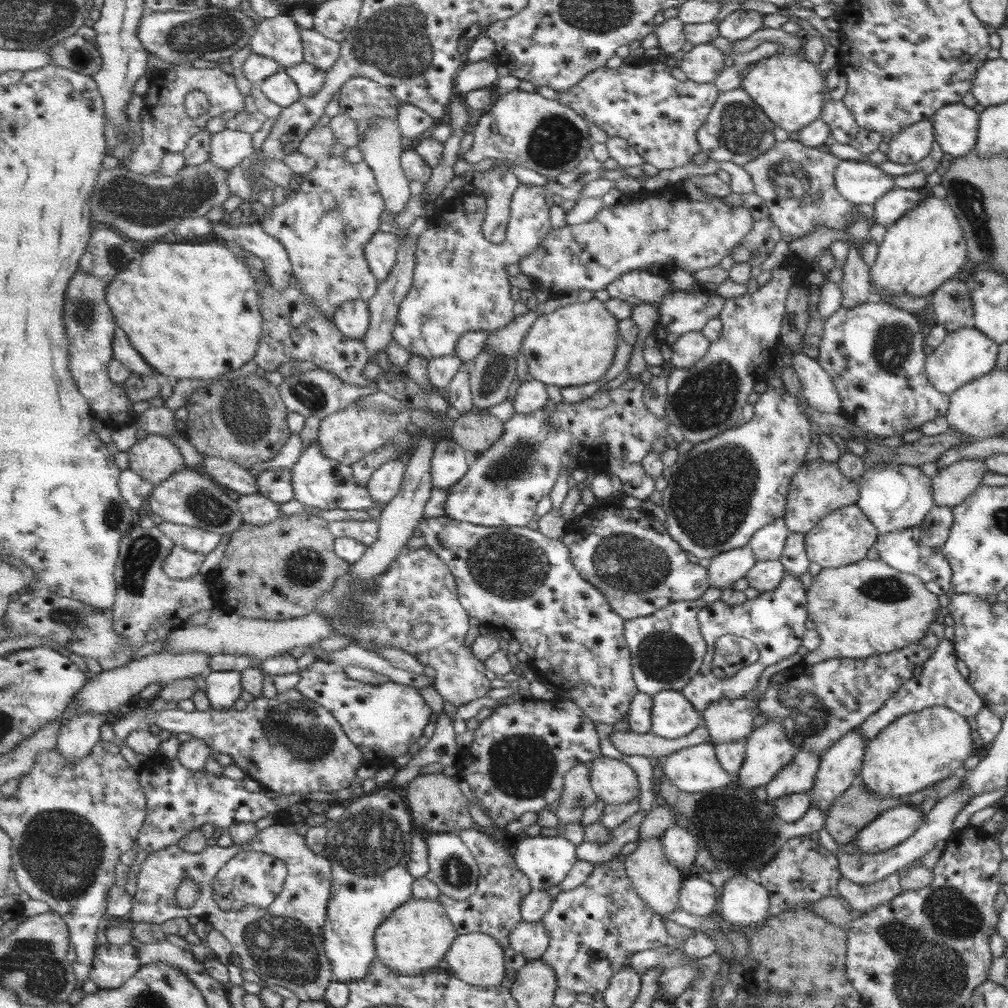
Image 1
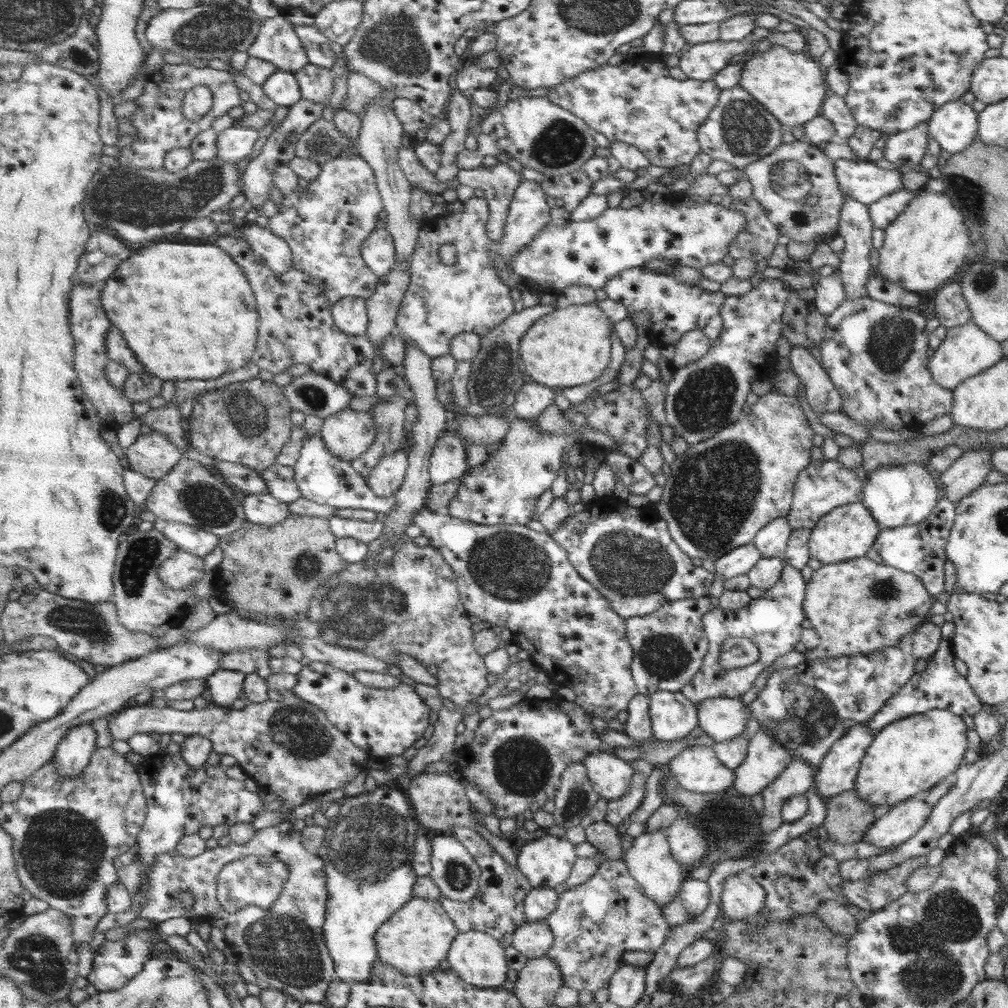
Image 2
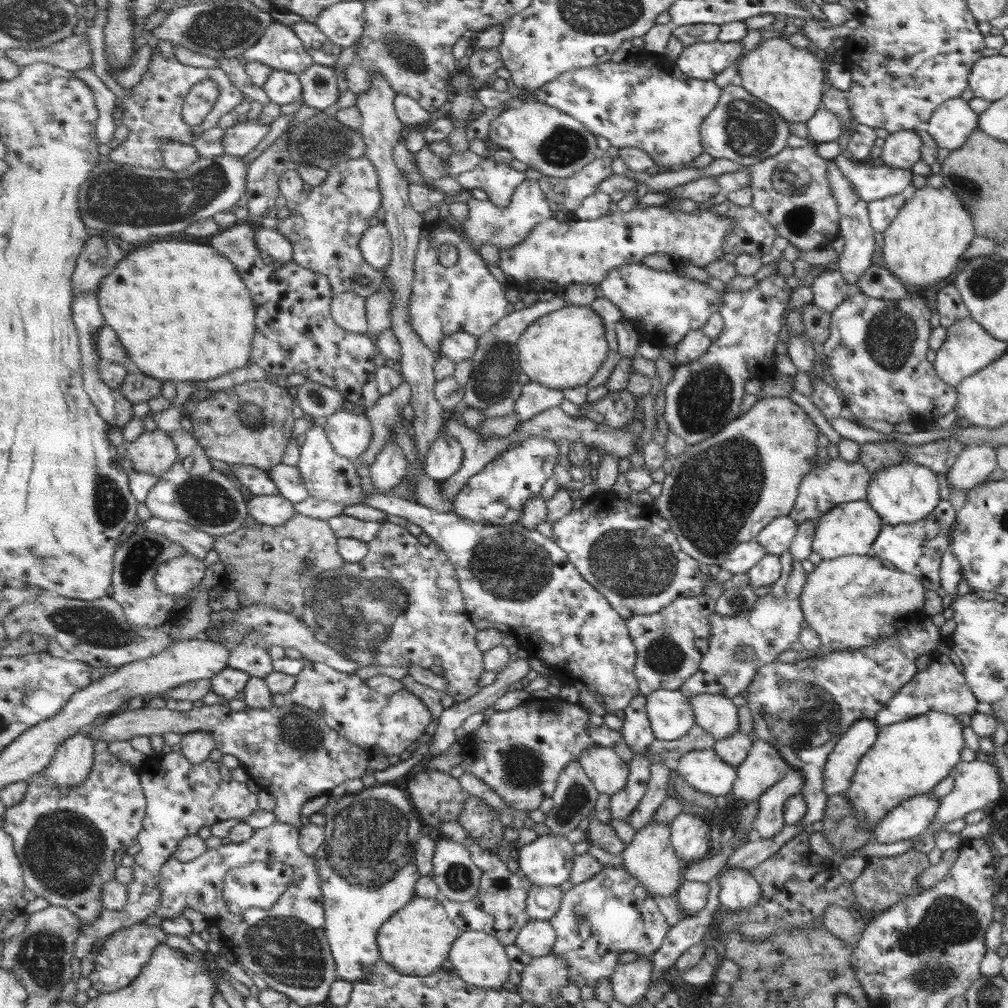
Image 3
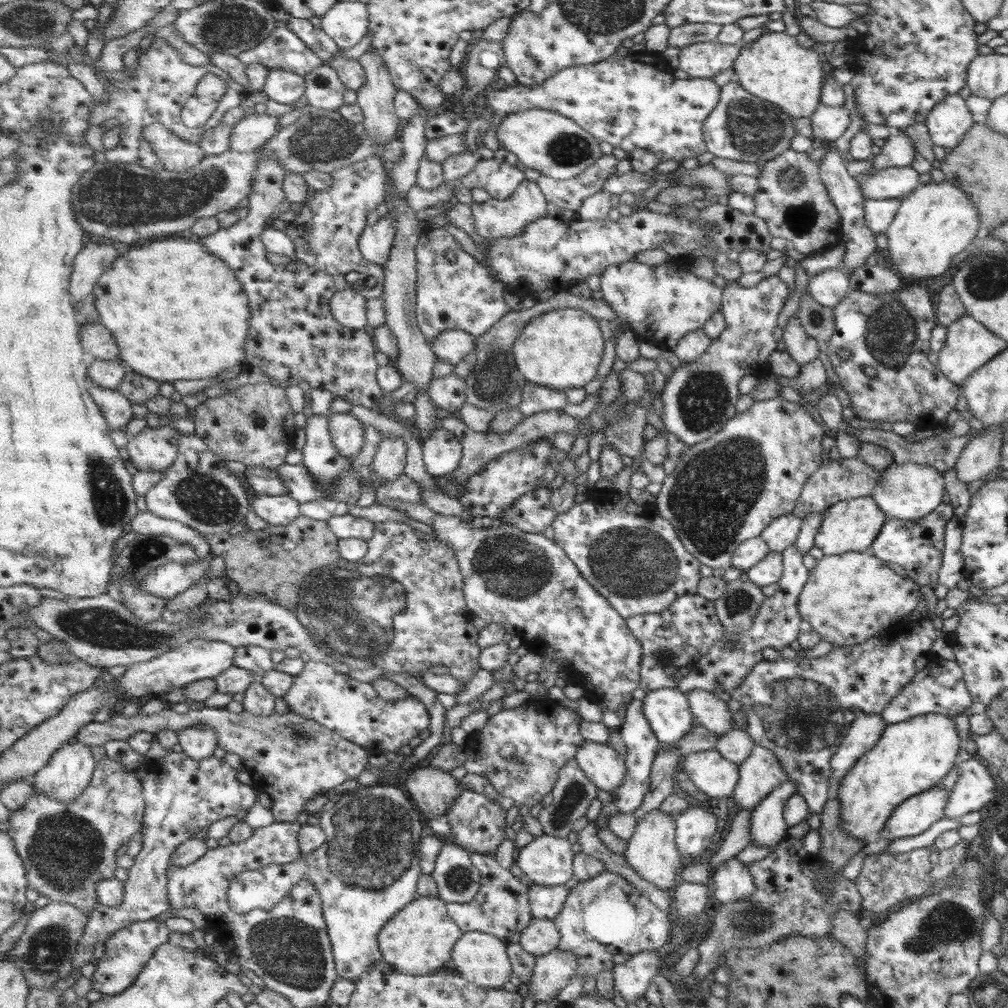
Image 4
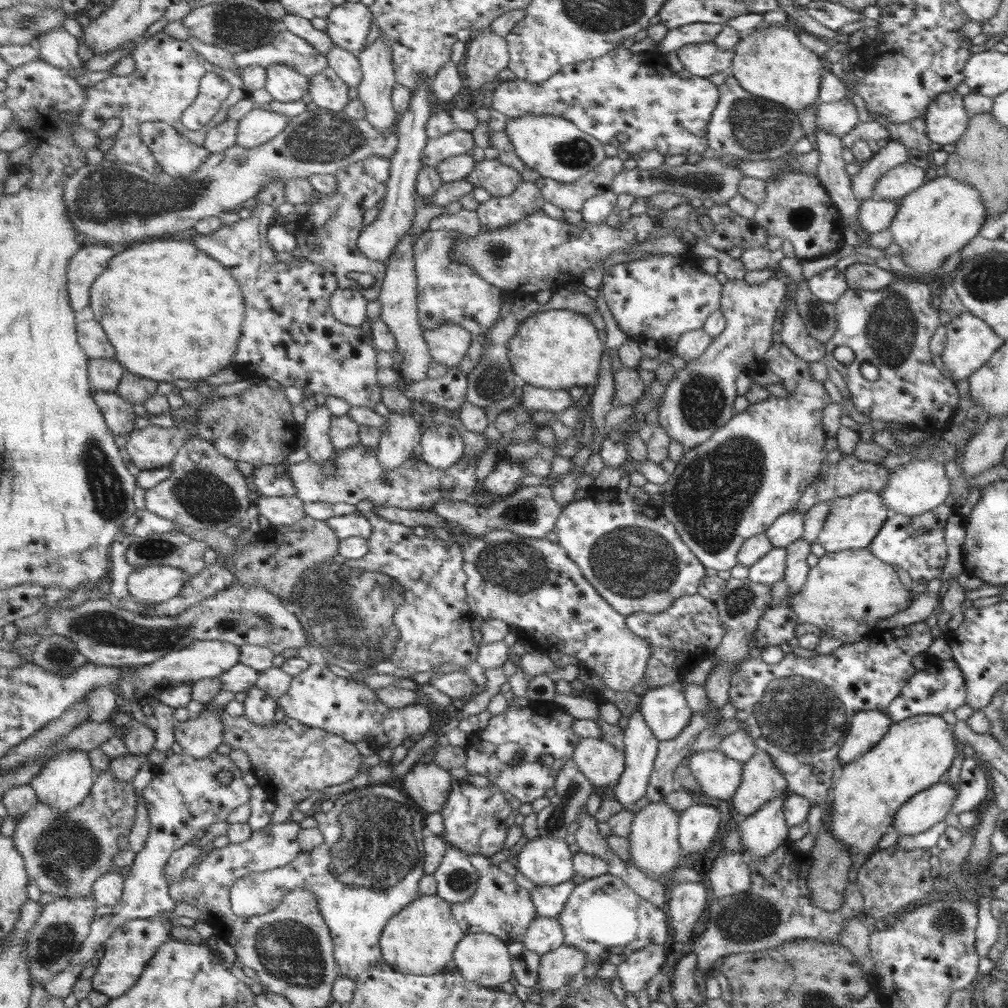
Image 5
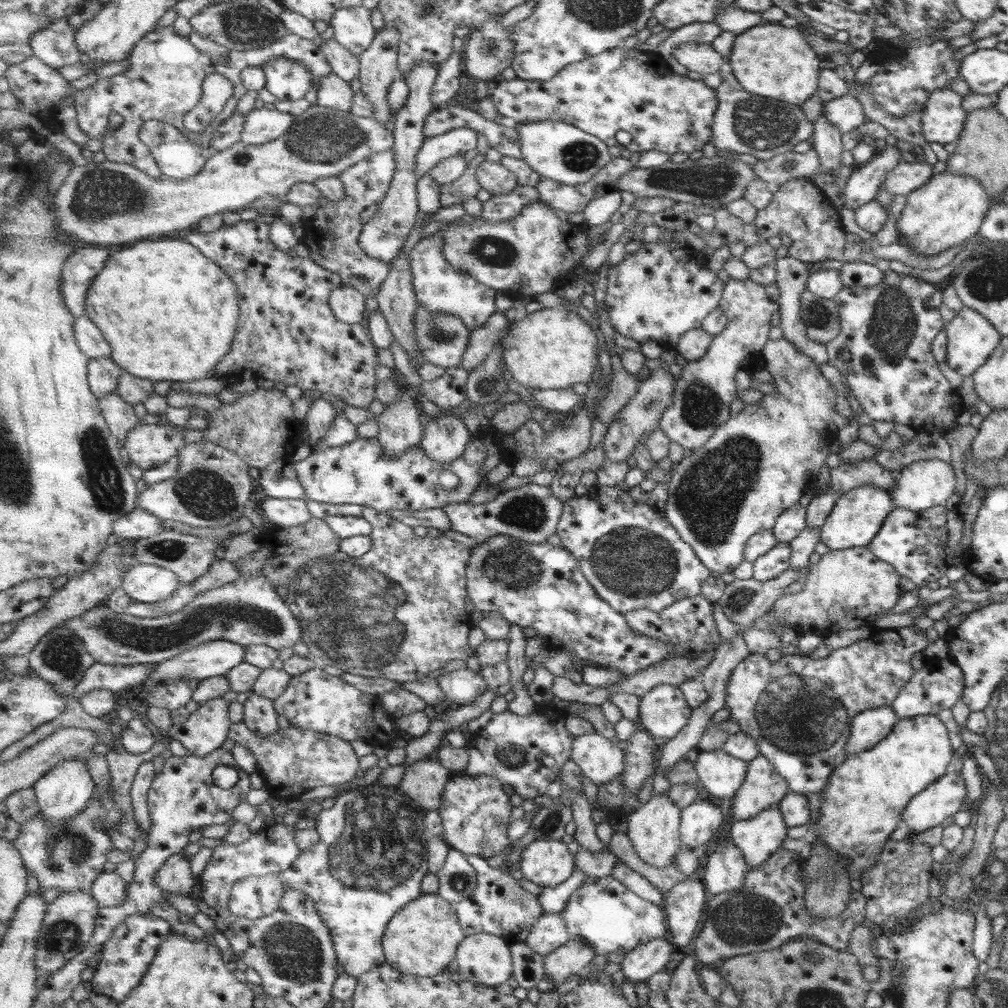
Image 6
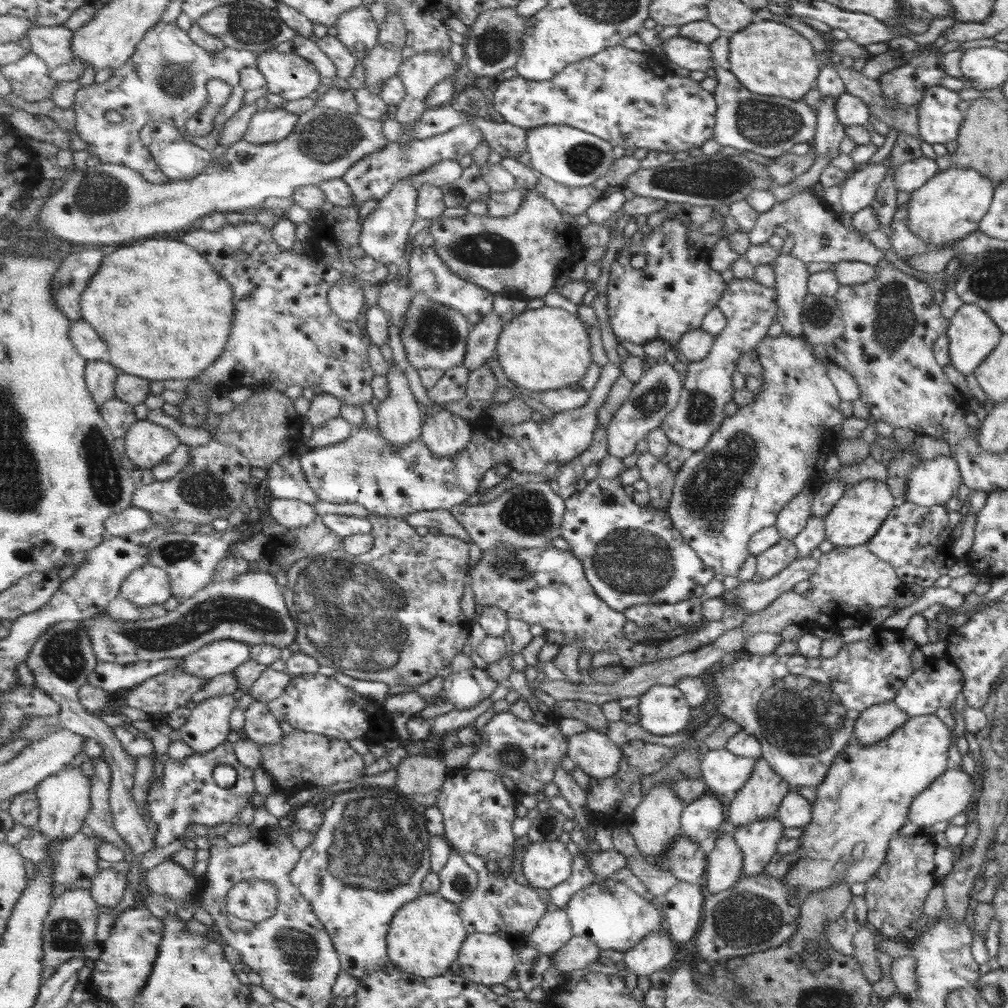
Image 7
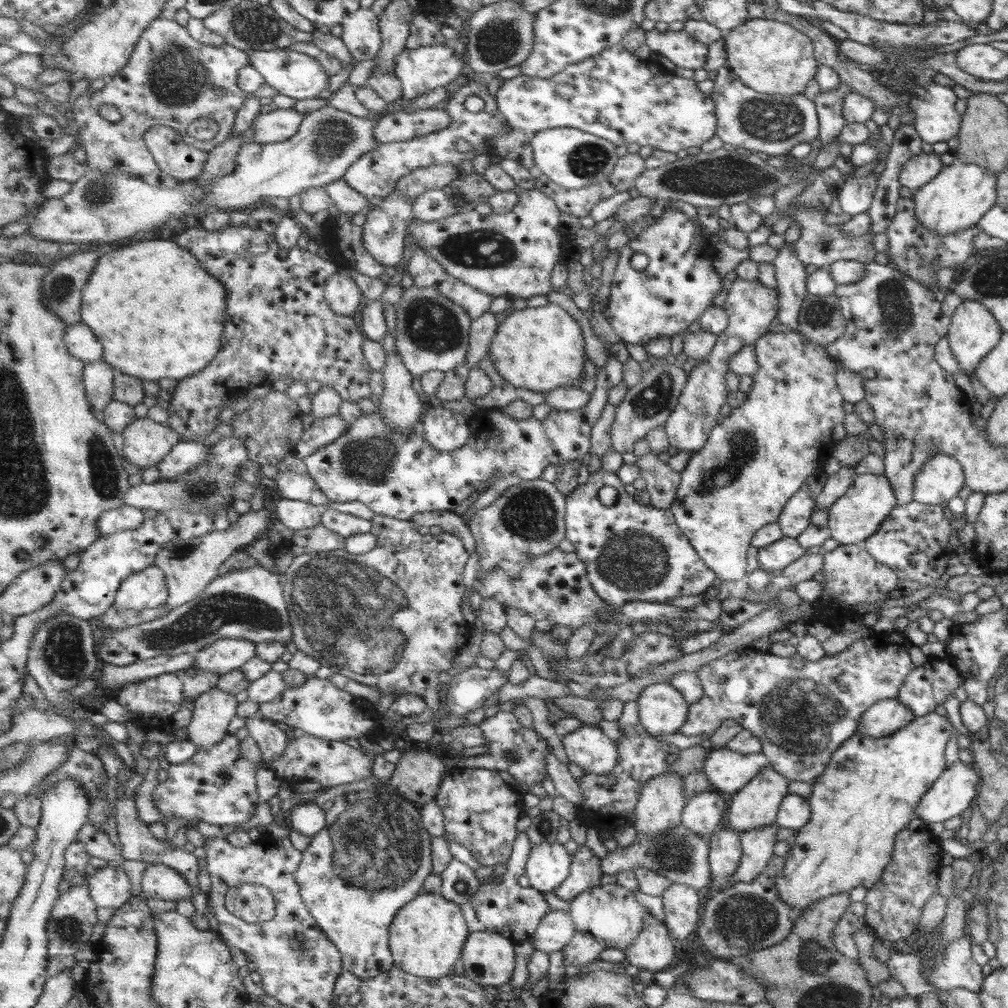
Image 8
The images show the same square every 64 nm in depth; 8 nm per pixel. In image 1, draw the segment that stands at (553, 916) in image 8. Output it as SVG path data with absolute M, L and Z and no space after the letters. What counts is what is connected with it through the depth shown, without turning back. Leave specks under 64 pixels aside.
M523 920L511 933L510 942L510 948L521 952L529 962L541 959L541 956L545 955L545 951L550 946L550 934L547 933L542 922L534 923Z

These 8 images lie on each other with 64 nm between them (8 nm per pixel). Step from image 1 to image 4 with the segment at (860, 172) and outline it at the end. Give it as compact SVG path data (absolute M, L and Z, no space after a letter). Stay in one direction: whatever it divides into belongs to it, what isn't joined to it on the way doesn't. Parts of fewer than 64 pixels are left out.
M911 166L885 167L859 173L857 184L867 200L901 199L904 192L911 192L919 185L918 176L919 174Z

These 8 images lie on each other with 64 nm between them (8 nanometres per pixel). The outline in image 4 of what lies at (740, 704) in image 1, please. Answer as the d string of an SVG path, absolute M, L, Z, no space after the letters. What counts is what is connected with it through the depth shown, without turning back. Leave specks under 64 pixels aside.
M693 690L687 696L697 724L705 731L721 737L732 730L733 719L725 701L706 690Z

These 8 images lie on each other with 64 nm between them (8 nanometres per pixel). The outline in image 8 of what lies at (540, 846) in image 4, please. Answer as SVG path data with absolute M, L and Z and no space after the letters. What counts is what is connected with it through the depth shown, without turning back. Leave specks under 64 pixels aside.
M561 842L534 844L525 866L530 886L542 892L555 892L569 878L572 860L573 855Z

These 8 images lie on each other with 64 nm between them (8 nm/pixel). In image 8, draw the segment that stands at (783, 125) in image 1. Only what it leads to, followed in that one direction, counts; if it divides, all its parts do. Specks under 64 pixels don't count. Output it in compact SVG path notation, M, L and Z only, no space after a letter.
M748 19L744 24L731 29L731 31L723 33L724 46L726 46L725 67L736 73L747 88L768 95L802 94L805 84L815 76L818 64L814 60L812 45L807 36L783 22L777 22L777 20Z

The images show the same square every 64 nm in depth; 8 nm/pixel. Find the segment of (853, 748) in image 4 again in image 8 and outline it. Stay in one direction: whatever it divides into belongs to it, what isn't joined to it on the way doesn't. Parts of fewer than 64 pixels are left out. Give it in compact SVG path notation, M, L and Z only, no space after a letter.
M897 698L877 700L861 713L856 732L869 739L879 739L896 732L913 718Z

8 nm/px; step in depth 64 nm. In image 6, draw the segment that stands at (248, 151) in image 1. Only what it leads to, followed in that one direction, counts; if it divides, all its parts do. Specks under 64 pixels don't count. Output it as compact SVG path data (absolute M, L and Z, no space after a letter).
M255 108L246 116L241 141L245 144L265 144L285 135L294 124L294 118L279 110Z

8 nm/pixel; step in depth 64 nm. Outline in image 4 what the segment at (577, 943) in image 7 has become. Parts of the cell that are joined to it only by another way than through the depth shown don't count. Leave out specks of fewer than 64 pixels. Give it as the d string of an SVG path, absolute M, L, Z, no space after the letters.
M557 949L549 955L537 957L528 985L528 996L536 1003L558 999L560 991L569 986L576 976L576 971L576 957L572 953Z

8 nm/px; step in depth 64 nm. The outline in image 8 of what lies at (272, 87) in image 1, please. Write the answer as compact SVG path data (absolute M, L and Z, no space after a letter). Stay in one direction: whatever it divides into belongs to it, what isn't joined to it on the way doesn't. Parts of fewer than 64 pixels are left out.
M286 49L247 52L251 59L251 65L261 72L265 77L266 83L269 86L273 86L279 94L295 98L297 101L312 99L317 98L329 86L329 74L323 70L323 66L317 63L315 59L305 54Z

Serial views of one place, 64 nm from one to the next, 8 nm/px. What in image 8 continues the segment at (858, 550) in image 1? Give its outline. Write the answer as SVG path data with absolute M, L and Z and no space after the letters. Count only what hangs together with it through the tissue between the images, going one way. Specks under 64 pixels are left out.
M873 474L854 476L850 488L837 498L829 508L827 514L827 531L829 539L835 540L839 545L861 545L867 537L872 536L883 521L896 506L891 488L886 479Z

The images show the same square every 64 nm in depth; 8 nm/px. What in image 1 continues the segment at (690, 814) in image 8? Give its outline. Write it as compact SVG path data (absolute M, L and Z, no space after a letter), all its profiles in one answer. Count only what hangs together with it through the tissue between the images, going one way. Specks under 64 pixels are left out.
M673 825L663 834L665 852L677 868L689 868L697 865L701 850L697 846L697 838L687 830L686 826Z

